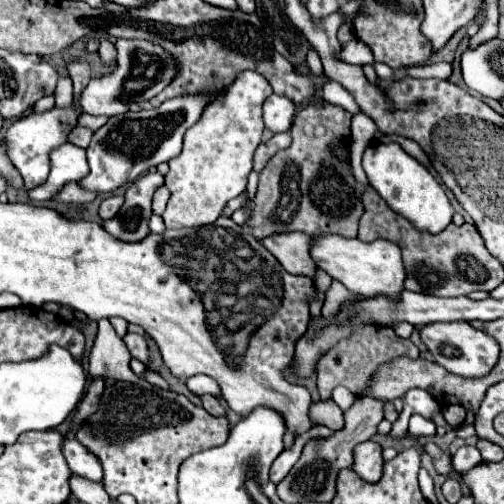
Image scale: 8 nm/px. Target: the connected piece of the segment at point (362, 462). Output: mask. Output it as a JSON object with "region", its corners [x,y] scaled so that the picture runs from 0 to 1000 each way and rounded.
{"region":[[[744,875],[712,879],[700,891],[700,935],[732,958],[748,958],[760,938],[760,907],[756,907],[756,883]]]}

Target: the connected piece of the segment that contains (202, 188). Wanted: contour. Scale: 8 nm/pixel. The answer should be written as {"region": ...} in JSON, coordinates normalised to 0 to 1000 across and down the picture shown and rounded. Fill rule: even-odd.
{"region":[[[482,141],[403,216],[395,240],[371,256],[363,300],[335,319],[335,343],[327,347],[327,367],[339,379],[339,395],[323,423],[331,454],[423,442],[442,423],[450,399],[486,379],[490,351],[502,335],[498,312],[522,264],[518,208],[538,185],[542,177],[522,149]]]}

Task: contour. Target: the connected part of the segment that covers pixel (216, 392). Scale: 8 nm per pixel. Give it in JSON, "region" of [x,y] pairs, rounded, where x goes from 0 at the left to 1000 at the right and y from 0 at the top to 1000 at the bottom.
{"region":[[[411,744],[375,748],[375,752],[371,752],[371,768],[375,768],[375,776],[387,780],[387,784],[407,784],[407,780],[415,780],[415,784],[438,792],[438,772],[435,772],[431,756],[419,752],[419,748],[411,748]]]}

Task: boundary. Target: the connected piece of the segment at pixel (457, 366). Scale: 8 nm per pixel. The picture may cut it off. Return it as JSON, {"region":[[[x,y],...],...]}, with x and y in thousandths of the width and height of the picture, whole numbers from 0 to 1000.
{"region":[[[847,641],[831,653],[831,665],[859,712],[903,744],[962,748],[990,712],[986,677],[958,657],[938,653],[931,641]]]}

